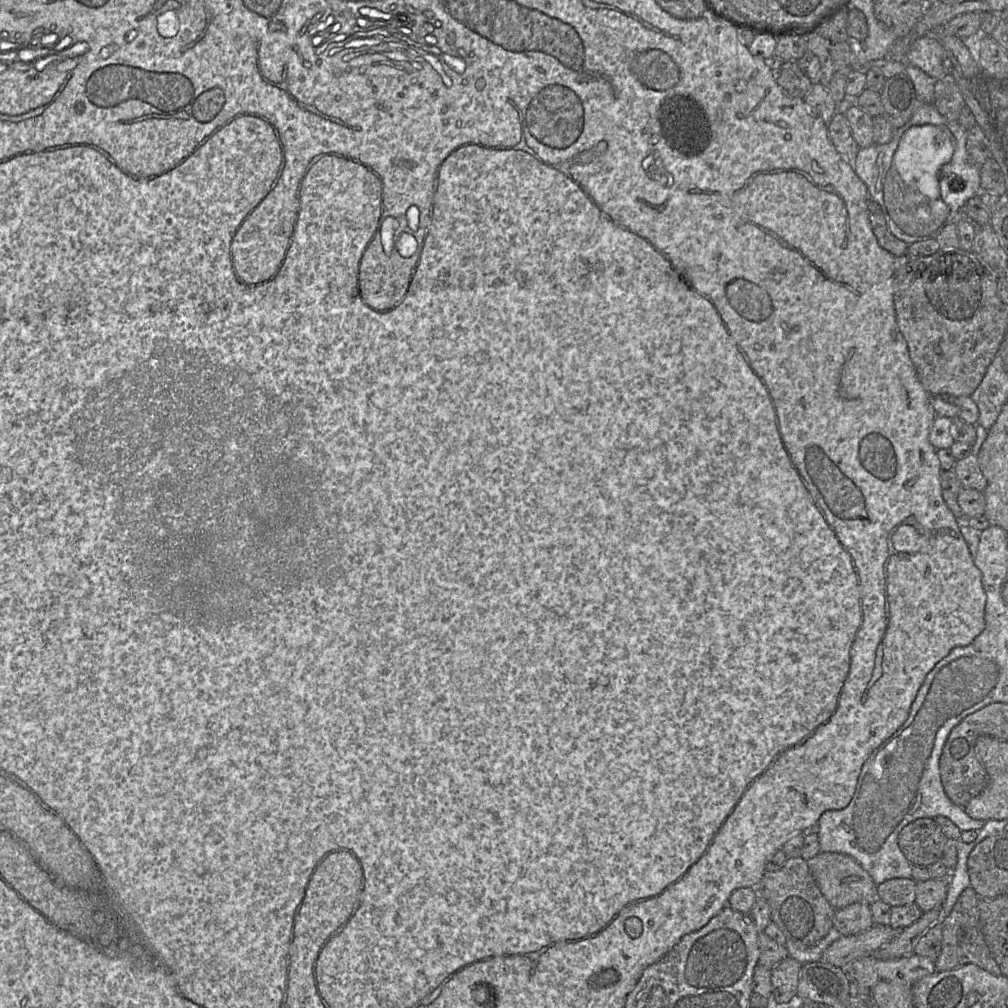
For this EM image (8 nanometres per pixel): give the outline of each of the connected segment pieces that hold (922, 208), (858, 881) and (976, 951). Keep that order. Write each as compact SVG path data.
M916 98L916 107L909 121L894 130L892 139L885 144L872 144L860 148L853 168L867 187L871 200L881 208L891 233L908 245L927 239L936 239L950 223L957 223L961 207L982 190L980 166L969 157L966 142L968 129L957 120L949 121L939 113L933 103L923 103Z
M819 852L806 861L820 891L835 910L856 902L870 905L879 899L877 884L853 857L837 852Z
M969 886L960 894L949 915L941 918L943 940L941 953L934 962L936 972L961 968L967 964L975 964L995 976L1002 975L980 928L979 899L980 897L974 888Z

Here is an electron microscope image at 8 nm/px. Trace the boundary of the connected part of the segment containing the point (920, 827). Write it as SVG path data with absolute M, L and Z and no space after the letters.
M919 818L898 835L898 844L912 865L929 867L942 859L948 837L933 818Z

